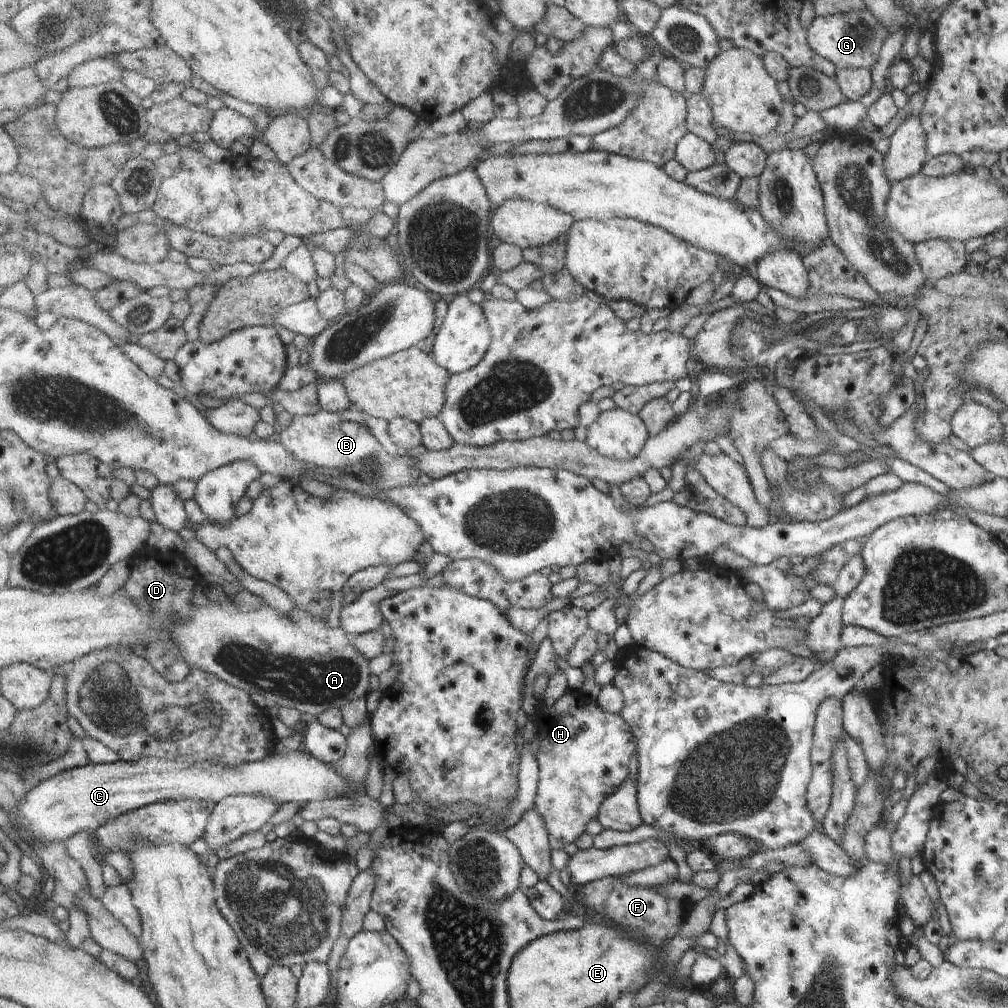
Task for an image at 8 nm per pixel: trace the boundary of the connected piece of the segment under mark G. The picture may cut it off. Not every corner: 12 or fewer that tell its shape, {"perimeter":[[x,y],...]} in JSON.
{"perimeter":[[866,9],[814,17],[807,47],[837,69],[870,69],[889,36]]}

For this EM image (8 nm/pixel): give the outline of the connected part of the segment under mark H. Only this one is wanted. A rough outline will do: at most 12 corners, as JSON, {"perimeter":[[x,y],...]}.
{"perimeter":[[568,690],[538,702],[535,810],[553,850],[629,779],[624,717]]}

